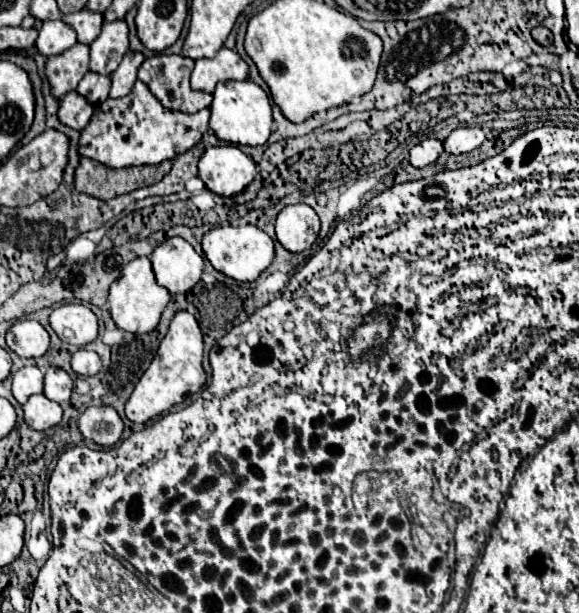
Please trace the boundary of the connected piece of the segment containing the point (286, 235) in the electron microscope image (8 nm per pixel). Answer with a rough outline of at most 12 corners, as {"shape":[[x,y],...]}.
{"shape":[[306,204],[286,206],[276,236],[290,252],[308,250],[320,232]]}

